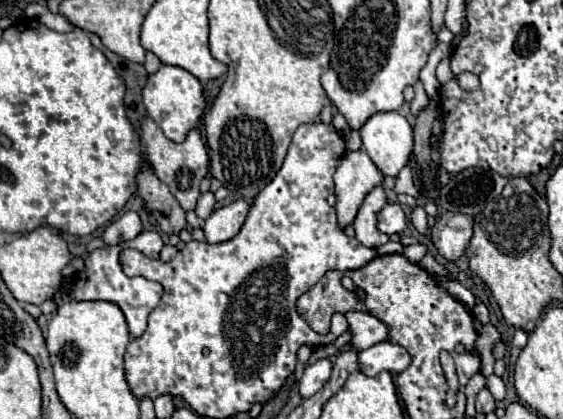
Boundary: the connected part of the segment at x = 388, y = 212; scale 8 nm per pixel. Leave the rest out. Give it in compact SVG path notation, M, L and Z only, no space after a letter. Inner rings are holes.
M387 203L379 215L377 229L381 233L393 235L393 233L403 233L405 227L407 227L407 217L405 217L401 205L399 203Z

